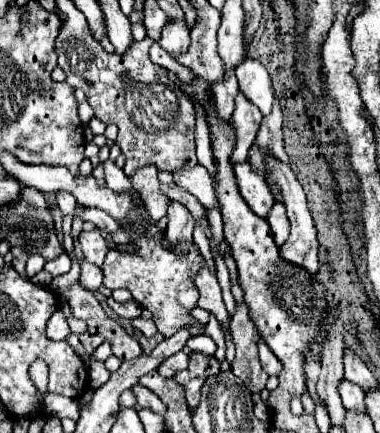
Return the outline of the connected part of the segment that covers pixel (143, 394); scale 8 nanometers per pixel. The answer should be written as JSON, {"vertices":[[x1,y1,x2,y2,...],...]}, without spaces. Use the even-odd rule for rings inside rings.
{"vertices":[[137,384,135,388,133,388,133,392,135,392,135,396,137,396,137,402,143,406,143,408,149,408,149,410,153,410,155,414,159,414,159,416,167,416,167,406,159,400,159,396,157,394,153,394,151,390,147,390,145,386,141,386,141,384]]}

